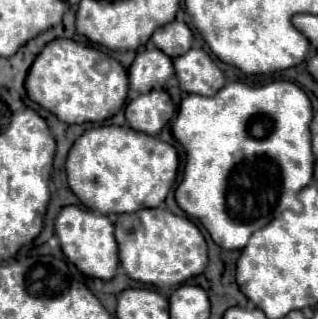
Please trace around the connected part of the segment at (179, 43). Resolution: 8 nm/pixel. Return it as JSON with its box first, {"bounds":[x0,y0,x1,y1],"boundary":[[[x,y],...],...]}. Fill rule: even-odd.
{"bounds":[151,22,191,58],"boundary":[[[171,22],[167,26],[161,26],[153,32],[153,38],[151,42],[163,50],[167,56],[175,58],[175,56],[181,56],[183,52],[187,52],[191,48],[191,30],[185,22]]]}

